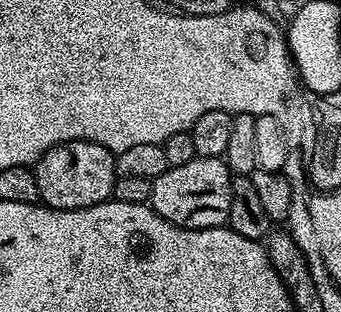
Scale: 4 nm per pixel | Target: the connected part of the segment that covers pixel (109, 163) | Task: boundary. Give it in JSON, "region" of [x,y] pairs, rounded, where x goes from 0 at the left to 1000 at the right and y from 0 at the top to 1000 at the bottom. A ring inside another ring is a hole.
{"region":[[[185,452],[147,471],[100,532],[117,644],[144,670],[249,670],[320,641],[343,574],[340,506],[273,452]]]}

